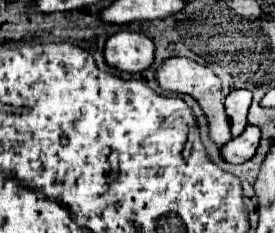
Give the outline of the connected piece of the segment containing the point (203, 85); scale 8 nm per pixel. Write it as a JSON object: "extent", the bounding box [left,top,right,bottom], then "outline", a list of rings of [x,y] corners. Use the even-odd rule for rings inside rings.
{"extent":[154,58,232,146],"outline":[[[168,58],[164,60],[158,68],[156,68],[156,76],[154,76],[160,84],[162,90],[168,92],[182,92],[192,96],[194,100],[198,100],[200,108],[204,110],[206,118],[208,118],[208,128],[210,128],[210,138],[214,144],[222,146],[226,144],[232,136],[230,136],[230,124],[226,118],[226,110],[224,110],[224,96],[222,96],[222,88],[220,88],[220,78],[206,66],[190,60],[190,58]]]}

